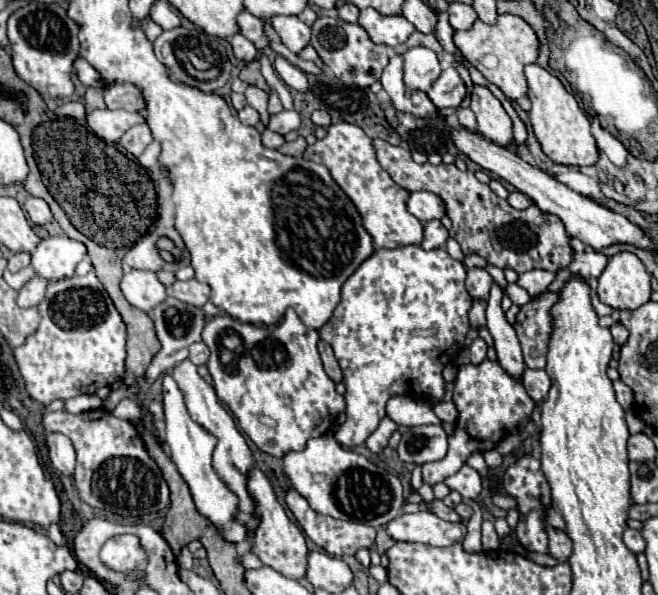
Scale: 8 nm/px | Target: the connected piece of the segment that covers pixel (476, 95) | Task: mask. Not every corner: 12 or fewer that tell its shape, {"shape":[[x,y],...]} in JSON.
{"shape":[[473,84],[469,108],[477,130],[499,146],[513,124],[487,86]]}

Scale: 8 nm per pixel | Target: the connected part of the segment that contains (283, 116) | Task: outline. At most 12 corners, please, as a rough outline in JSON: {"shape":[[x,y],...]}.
{"shape":[[295,110],[271,116],[269,130],[285,136],[301,120]]}

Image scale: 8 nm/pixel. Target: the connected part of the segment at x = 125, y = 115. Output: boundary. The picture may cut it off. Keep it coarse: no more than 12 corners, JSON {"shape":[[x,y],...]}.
{"shape":[[91,110],[87,126],[99,138],[117,142],[141,114]]}

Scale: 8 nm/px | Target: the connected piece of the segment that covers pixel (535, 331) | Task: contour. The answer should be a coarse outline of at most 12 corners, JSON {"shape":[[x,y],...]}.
{"shape":[[557,292],[521,306],[515,332],[527,368],[543,368]]}

